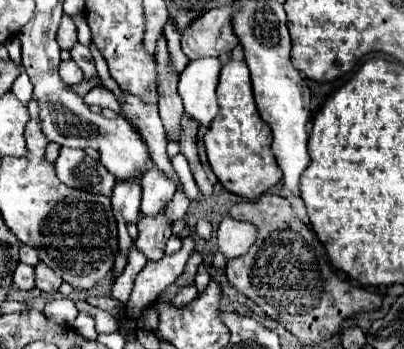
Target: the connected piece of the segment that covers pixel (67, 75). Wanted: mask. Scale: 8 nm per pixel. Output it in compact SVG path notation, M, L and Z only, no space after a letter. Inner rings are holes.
M62 63L60 65L60 77L64 83L68 85L74 85L74 83L80 83L83 81L83 72L80 71L80 67L76 63Z

